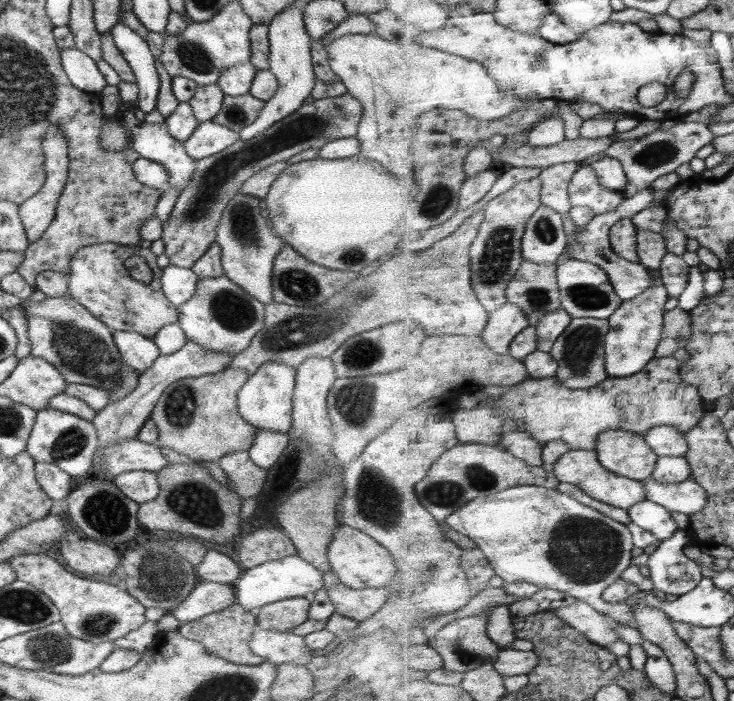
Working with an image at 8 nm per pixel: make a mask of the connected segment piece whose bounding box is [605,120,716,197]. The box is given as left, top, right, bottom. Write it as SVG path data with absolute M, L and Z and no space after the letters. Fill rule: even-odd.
M681 120L674 127L665 125L645 137L616 141L616 144L608 149L605 154L619 158L622 161L628 176L631 178L623 193L626 197L632 197L634 194L638 194L640 190L652 188L658 178L668 176L672 172L678 172L680 166L684 166L688 162L691 163L702 148L713 145L715 137L711 125L705 122Z

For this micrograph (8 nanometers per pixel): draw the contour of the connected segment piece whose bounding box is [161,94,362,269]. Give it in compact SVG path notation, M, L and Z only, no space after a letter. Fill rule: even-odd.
M350 94L305 102L296 112L275 122L260 136L238 140L223 152L196 160L194 176L188 188L182 190L168 220L161 239L170 264L191 269L192 265L216 241L216 229L228 201L240 191L242 184L259 170L286 161L302 150L319 149L337 138L355 137L362 116L362 104Z

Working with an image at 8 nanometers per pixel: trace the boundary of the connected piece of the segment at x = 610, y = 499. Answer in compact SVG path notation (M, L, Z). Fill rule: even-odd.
M573 450L555 464L554 471L562 483L576 484L586 493L608 504L630 509L648 498L648 487L640 479L631 479L628 475L618 474L603 465L597 450Z

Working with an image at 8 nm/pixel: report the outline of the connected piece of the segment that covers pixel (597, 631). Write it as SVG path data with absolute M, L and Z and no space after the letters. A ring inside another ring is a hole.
M576 602L572 606L556 609L555 613L590 637L591 641L604 645L622 640L620 632L608 621L605 614L596 610L589 602Z

